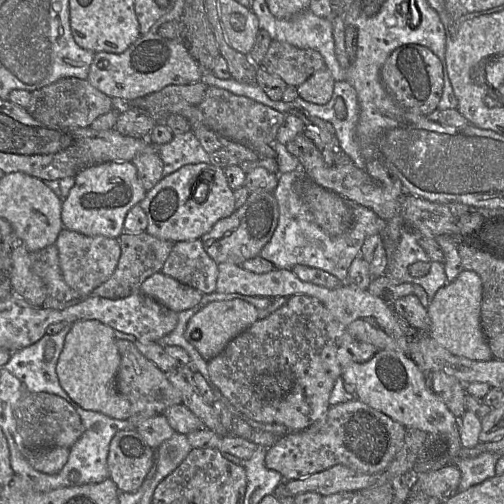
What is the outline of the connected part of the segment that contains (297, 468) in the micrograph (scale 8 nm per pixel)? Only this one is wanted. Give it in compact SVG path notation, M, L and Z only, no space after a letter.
M358 399L330 406L327 412L304 430L288 432L267 448L265 465L279 472L285 481L305 478L335 465L366 474L388 468L404 443L406 428Z

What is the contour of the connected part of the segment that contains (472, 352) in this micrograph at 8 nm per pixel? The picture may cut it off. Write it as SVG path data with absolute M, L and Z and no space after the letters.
M463 269L457 278L441 287L427 308L430 335L438 344L453 355L477 361L493 359L481 327L482 281L471 270Z

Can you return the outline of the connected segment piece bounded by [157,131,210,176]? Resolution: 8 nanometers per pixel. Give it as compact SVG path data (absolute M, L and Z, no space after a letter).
M192 131L174 135L172 140L157 146L163 163L163 175L169 175L184 165L210 163L210 158Z

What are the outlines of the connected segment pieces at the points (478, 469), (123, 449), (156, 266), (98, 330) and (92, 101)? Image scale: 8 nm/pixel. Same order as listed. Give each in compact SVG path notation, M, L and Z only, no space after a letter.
M485 452L473 458L456 460L454 464L461 473L457 492L463 492L472 486L496 476L495 464L498 459L498 455Z
M121 430L112 438L107 456L109 478L120 492L132 493L140 488L146 491L148 481L155 473L155 449L151 448L135 430Z
M144 232L128 234L122 233L119 238L121 255L117 267L111 277L96 287L90 295L108 299L128 297L140 291L141 284L151 275L161 272L169 256L174 242L161 240Z
M80 320L71 325L56 365L59 384L81 408L124 420L130 416L130 403L116 388L120 367L114 329L98 320Z
M67 77L31 92L29 105L25 109L45 125L82 128L89 127L97 117L114 109L114 100L93 87L87 79Z

